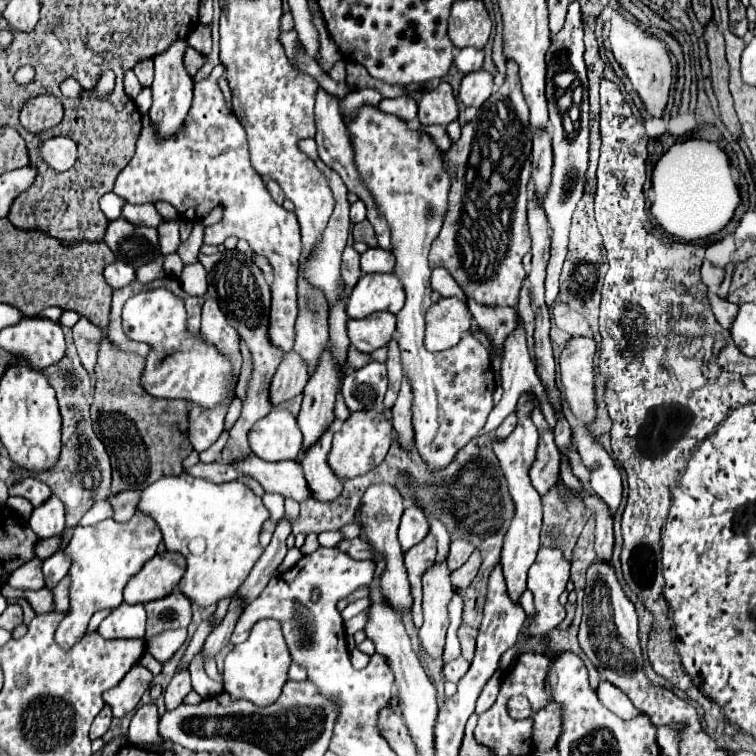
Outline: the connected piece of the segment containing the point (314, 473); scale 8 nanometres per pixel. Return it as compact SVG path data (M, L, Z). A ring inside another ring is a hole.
M327 433L327 437L323 437L323 441L319 441L319 445L315 445L301 463L307 487L311 489L311 497L315 501L335 501L343 491L343 481L329 469L327 463L331 439L333 435Z

